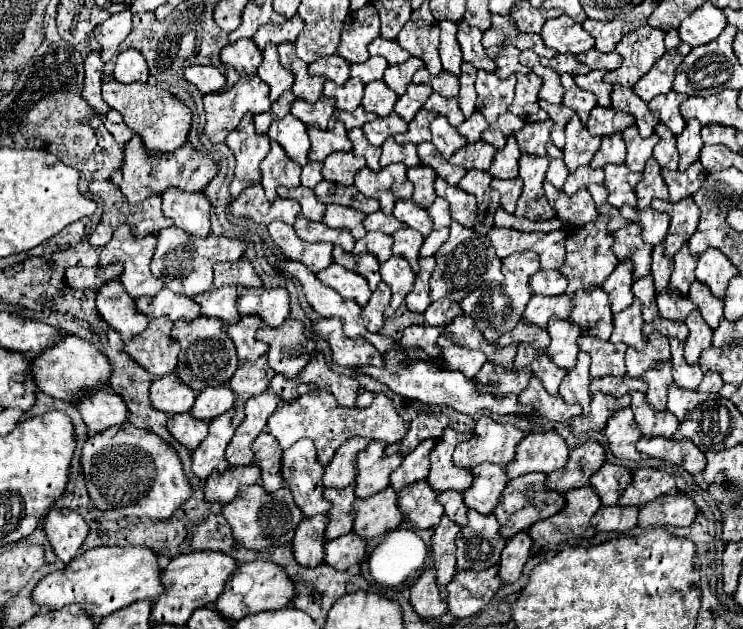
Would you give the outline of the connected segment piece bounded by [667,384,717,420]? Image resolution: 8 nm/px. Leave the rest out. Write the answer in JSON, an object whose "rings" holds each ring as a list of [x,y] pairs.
{"rings":[[[675,384],[669,386],[669,402],[667,402],[667,410],[671,414],[677,416],[677,420],[683,420],[689,412],[693,412],[693,408],[697,408],[699,402],[704,402],[709,398],[715,398],[717,394],[709,394],[705,392],[687,392],[677,388]]]}

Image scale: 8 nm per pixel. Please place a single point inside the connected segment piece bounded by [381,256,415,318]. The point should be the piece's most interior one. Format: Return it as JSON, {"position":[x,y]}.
{"position":[397,273]}

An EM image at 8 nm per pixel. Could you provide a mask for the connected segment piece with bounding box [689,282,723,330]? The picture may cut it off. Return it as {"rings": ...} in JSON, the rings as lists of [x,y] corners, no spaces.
{"rings":[[[693,282],[693,284],[691,284],[689,298],[691,298],[691,300],[695,302],[695,306],[699,308],[701,316],[703,316],[705,322],[707,322],[707,326],[709,326],[711,330],[715,330],[717,324],[719,324],[721,318],[723,318],[723,300],[715,298],[715,296],[709,292],[709,288],[707,288],[705,284],[701,284],[701,282]]]}

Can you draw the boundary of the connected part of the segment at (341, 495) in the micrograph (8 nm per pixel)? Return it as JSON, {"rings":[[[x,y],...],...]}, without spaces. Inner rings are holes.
{"rings":[[[347,486],[341,490],[335,488],[325,488],[323,496],[333,504],[329,510],[329,524],[325,528],[325,538],[333,540],[343,534],[349,534],[353,530],[353,500],[355,500],[355,486]]]}

